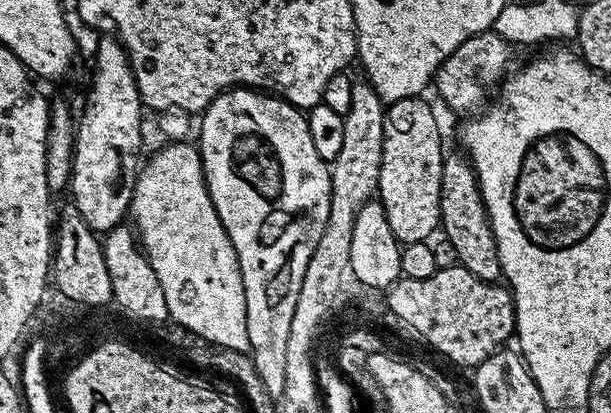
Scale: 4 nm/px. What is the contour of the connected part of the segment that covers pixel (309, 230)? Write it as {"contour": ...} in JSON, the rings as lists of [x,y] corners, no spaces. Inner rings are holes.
{"contour":[[[247,87],[226,89],[208,104],[199,121],[198,148],[200,162],[204,168],[204,183],[208,187],[210,199],[218,211],[218,219],[222,219],[222,227],[234,247],[242,275],[242,287],[246,295],[246,335],[250,339],[252,366],[256,368],[256,373],[269,394],[280,395],[283,394],[286,383],[286,343],[290,340],[290,323],[294,319],[294,307],[298,307],[298,291],[302,291],[302,279],[306,275],[306,266],[310,264],[310,255],[314,255],[314,247],[318,247],[318,239],[322,239],[322,231],[326,231],[326,219],[330,215],[332,170],[329,162],[324,161],[322,155],[318,155],[318,151],[314,147],[314,139],[310,139],[307,116],[283,97],[269,95],[267,92]]]}

